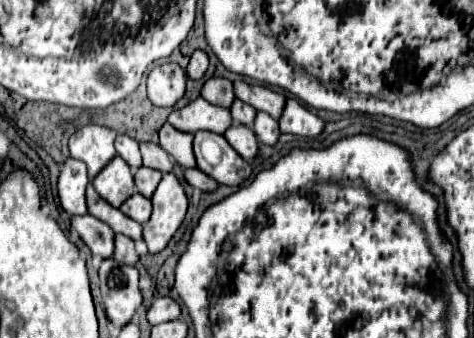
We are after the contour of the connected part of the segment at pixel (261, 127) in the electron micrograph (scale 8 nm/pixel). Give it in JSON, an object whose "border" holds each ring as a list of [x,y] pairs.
{"border":[[[257,111],[253,131],[255,131],[255,135],[261,143],[265,143],[265,145],[275,145],[277,143],[279,125],[277,125],[275,119],[271,119],[271,115],[263,115],[263,111]]]}

